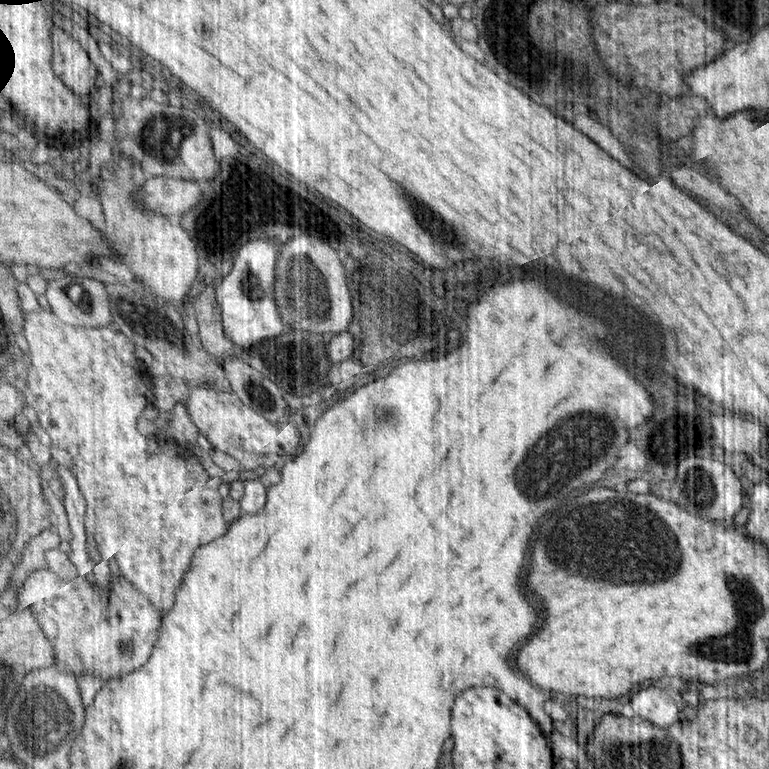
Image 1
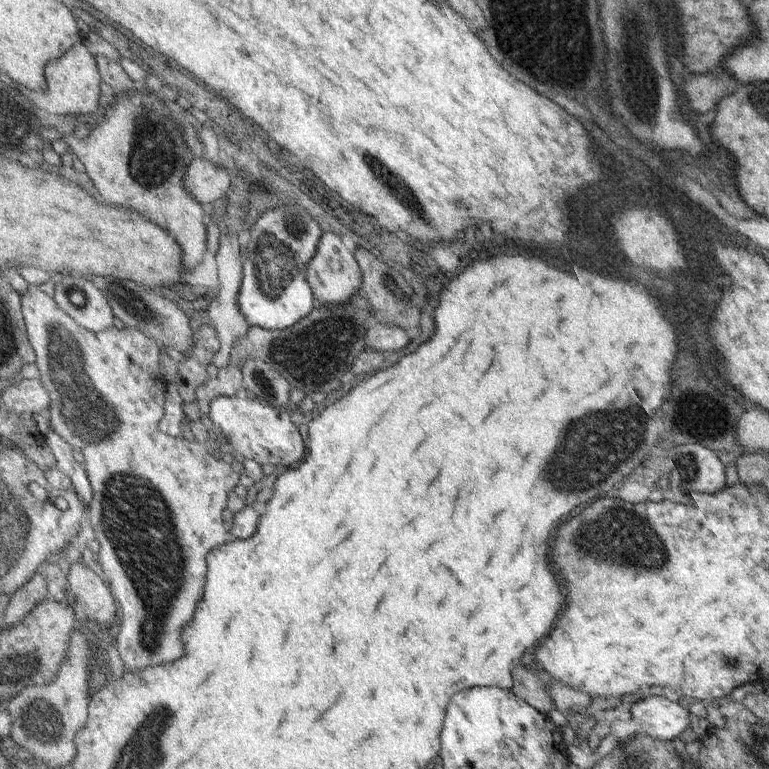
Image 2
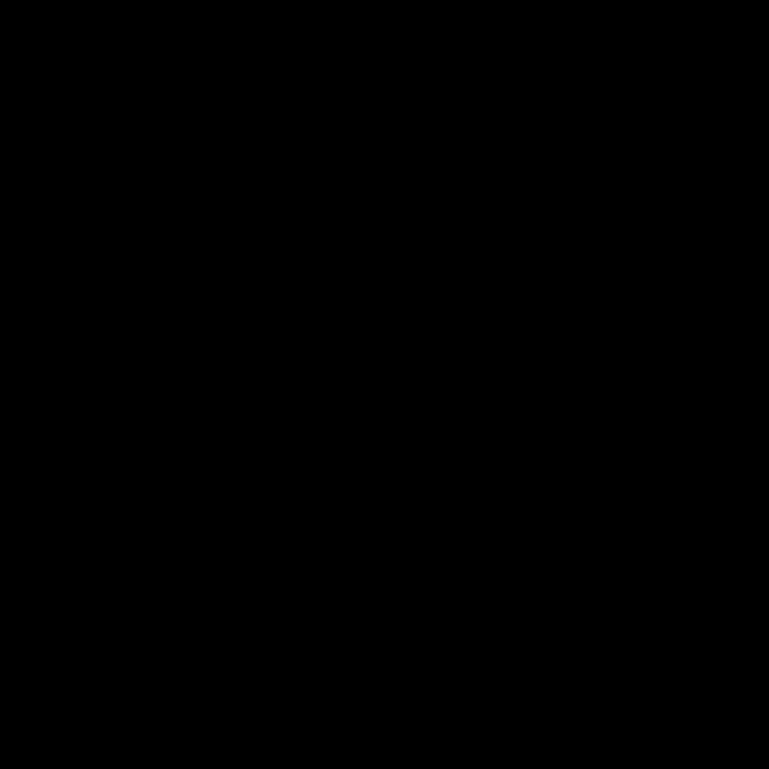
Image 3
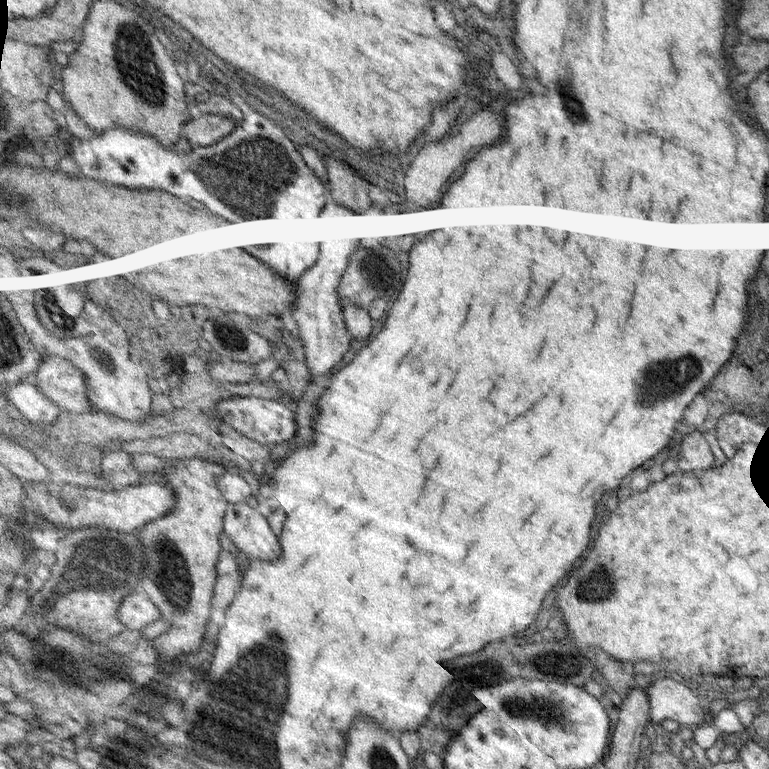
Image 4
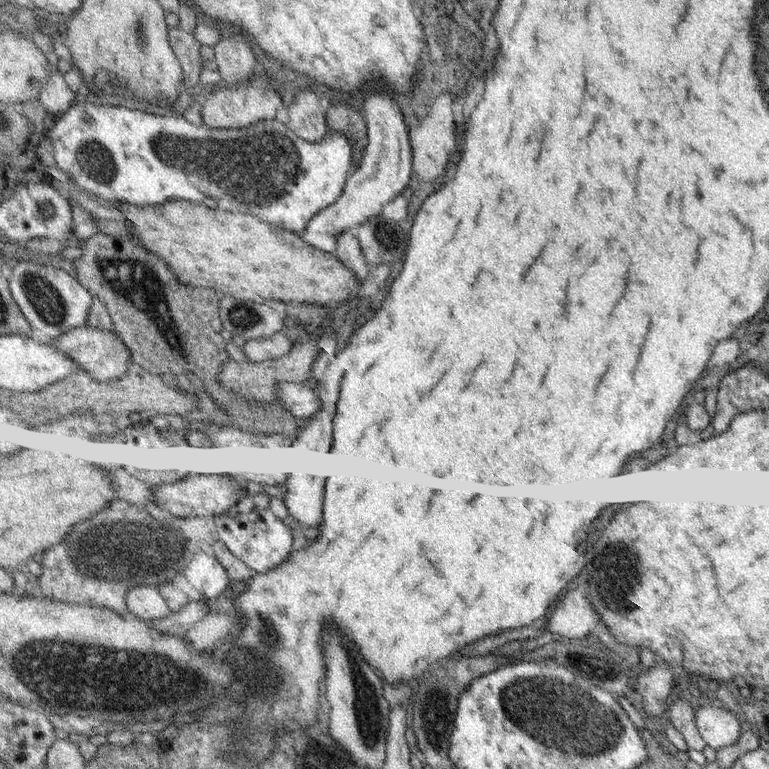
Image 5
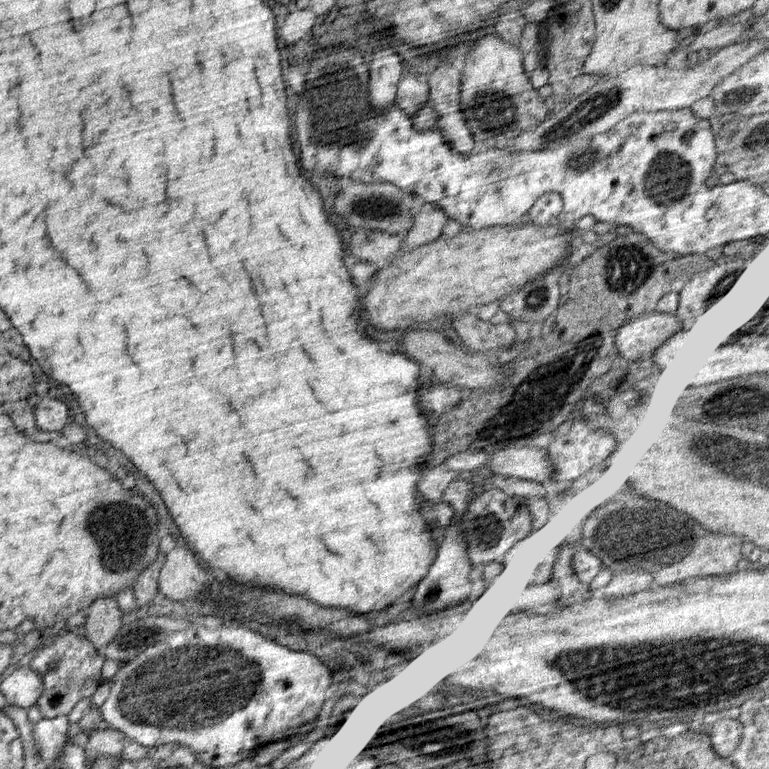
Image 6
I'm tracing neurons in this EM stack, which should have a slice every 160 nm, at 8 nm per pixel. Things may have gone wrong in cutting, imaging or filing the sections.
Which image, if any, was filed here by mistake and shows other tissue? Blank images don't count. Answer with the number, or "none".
none

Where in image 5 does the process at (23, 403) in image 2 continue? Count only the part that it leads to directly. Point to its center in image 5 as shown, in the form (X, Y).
(103, 354)

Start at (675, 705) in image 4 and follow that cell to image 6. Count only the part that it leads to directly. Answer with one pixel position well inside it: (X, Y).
(22, 689)

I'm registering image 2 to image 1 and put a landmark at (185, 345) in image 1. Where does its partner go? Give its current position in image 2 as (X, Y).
(197, 349)

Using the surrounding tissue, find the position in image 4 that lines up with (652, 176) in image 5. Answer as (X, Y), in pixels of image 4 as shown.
(648, 178)

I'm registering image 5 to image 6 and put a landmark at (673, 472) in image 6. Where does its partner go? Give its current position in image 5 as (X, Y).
(108, 479)

